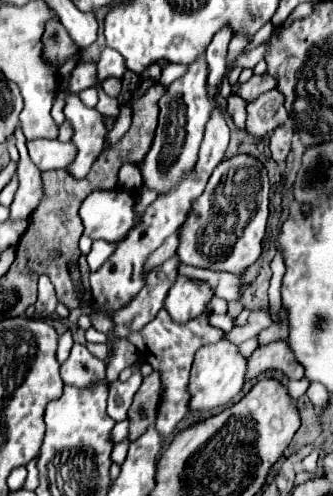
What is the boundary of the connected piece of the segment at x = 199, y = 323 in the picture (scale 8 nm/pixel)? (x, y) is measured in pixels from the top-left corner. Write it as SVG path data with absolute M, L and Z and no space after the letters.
M161 309L159 315L153 321L149 321L141 331L131 333L129 341L137 347L139 359L149 363L161 375L161 401L157 407L155 427L159 429L159 433L165 435L165 439L169 439L173 435L177 423L187 415L189 401L191 401L189 371L191 371L195 351L201 347L201 343L215 343L221 337L223 337L223 331L209 323L207 313L195 317L187 323L175 323L175 321L171 321L171 317L167 315L165 309Z

